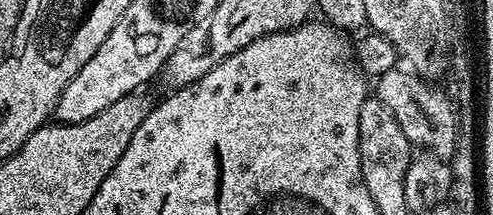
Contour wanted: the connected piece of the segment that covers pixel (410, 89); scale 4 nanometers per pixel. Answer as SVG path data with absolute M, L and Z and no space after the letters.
M396 67L385 71L373 85L374 96L393 111L401 131L405 131L405 139L409 139L412 146L428 149L442 159L453 155L453 116L450 101L444 90L437 84L430 85L418 72L407 67Z

